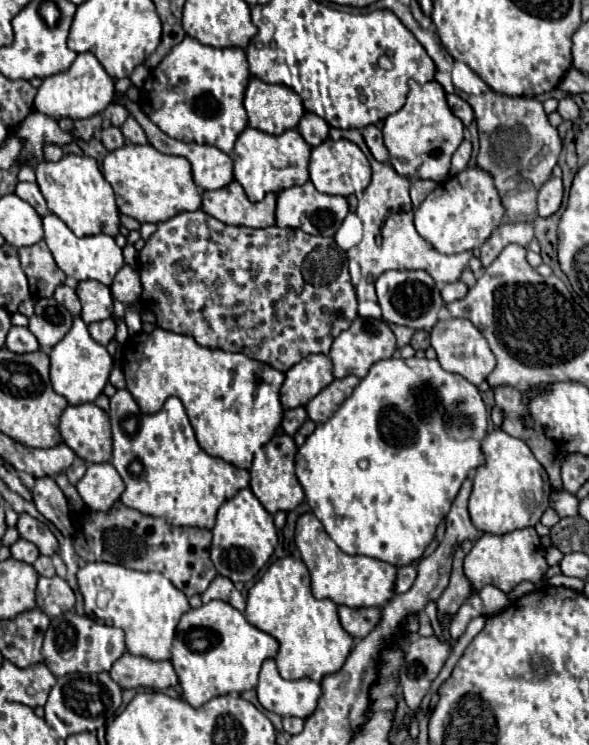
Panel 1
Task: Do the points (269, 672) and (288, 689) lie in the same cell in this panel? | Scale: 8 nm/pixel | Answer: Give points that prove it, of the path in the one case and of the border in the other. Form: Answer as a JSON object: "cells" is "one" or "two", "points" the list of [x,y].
{"cells":"one","points":[[278,683]]}

